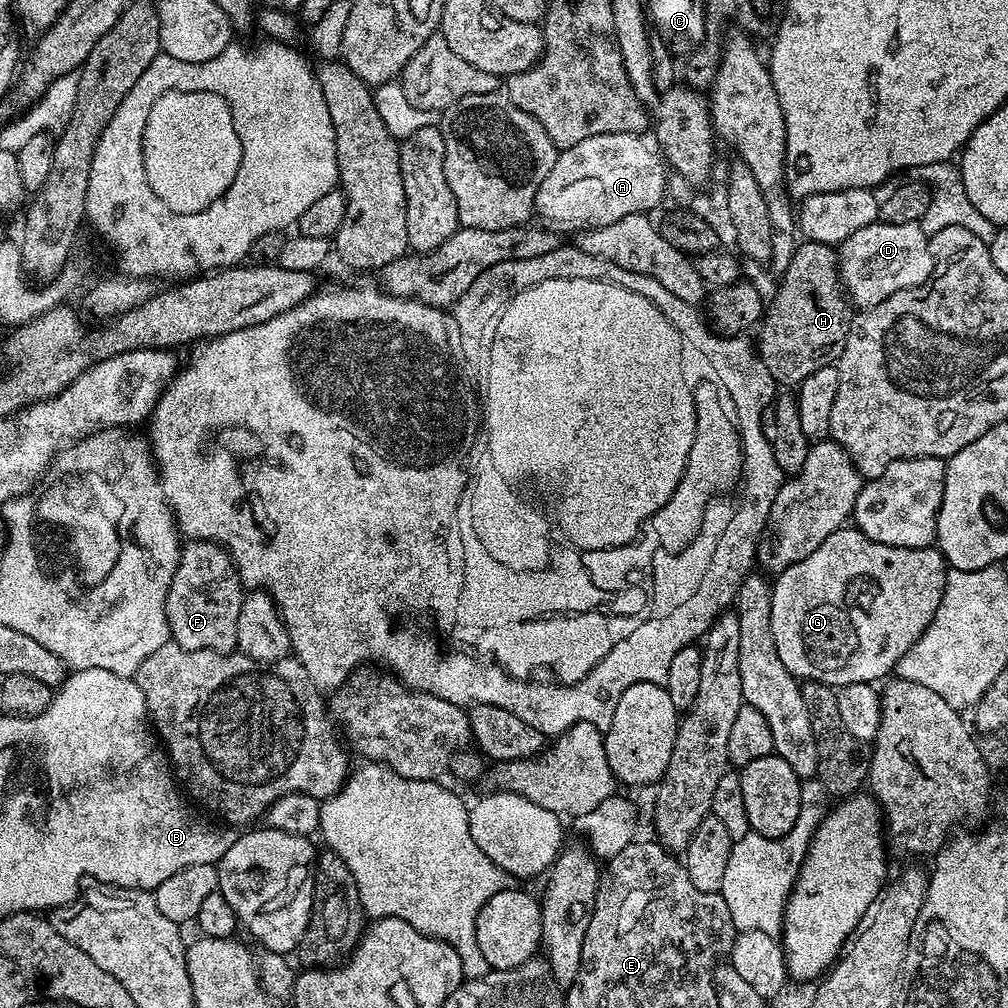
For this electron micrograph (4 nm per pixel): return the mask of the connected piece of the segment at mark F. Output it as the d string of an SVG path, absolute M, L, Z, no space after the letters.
M188 540L181 547L180 561L166 594L169 637L186 650L231 653L236 648L238 610L245 595L236 565L224 547L215 540Z

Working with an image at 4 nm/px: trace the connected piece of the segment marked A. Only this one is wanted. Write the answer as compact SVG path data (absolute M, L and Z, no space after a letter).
M635 132L586 138L586 142L578 142L578 146L557 155L550 174L538 186L535 211L539 215L541 212L549 225L571 230L610 226L610 222L618 222L626 214L651 213L651 208L663 202L668 188L665 161L656 156Z

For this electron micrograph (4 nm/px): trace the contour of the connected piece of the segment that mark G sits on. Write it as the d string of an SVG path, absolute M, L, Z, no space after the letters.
M855 526L838 529L834 534L830 534L830 538L826 538L826 542L822 542L822 546L818 546L818 550L814 550L814 554L802 558L802 562L794 562L794 566L781 572L779 576L775 577L772 584L770 630L774 630L774 646L778 646L778 658L782 658L782 666L786 666L786 670L790 670L790 674L801 682L813 680L830 684L835 689L846 686L850 682L871 684L883 681L895 669L896 663L904 657L906 650L910 650L910 646L914 646L914 642L918 642L918 638L924 633L926 626L930 626L930 622L938 610L938 602L942 602L942 594L948 581L949 571L948 561L940 553L939 547L886 546L882 542L874 542L870 538L866 538L866 534L862 534Z

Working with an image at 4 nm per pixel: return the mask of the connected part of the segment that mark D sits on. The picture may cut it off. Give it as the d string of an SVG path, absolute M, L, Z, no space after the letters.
M877 222L855 231L838 245L840 282L847 299L857 309L873 308L890 298L890 294L898 294L898 290L926 282L932 276L932 252L928 249L928 241L919 223Z

